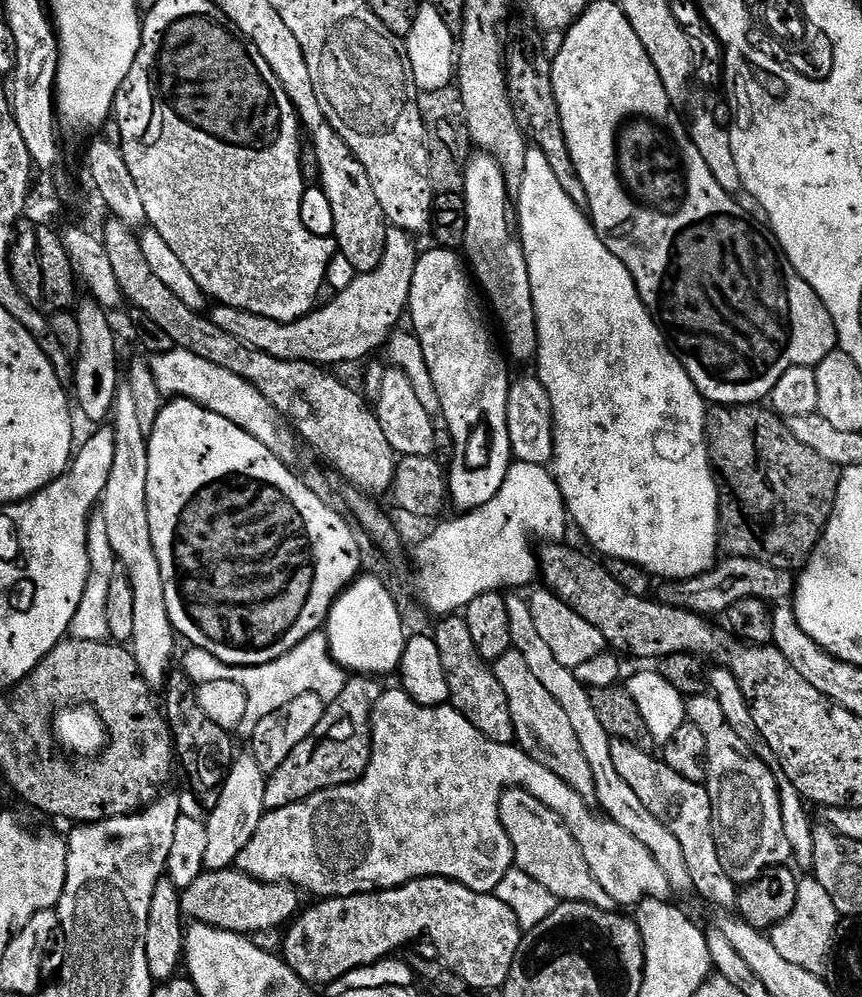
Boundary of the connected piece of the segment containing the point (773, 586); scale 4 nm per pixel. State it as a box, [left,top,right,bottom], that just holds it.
[654,555,794,618]

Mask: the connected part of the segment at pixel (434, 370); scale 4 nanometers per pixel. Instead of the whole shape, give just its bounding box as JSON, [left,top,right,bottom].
[407,246,514,513]

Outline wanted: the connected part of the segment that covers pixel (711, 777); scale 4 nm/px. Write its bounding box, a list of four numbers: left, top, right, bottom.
[686,694,792,885]

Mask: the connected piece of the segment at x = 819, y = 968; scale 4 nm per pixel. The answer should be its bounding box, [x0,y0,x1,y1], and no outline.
[770,878,841,977]

